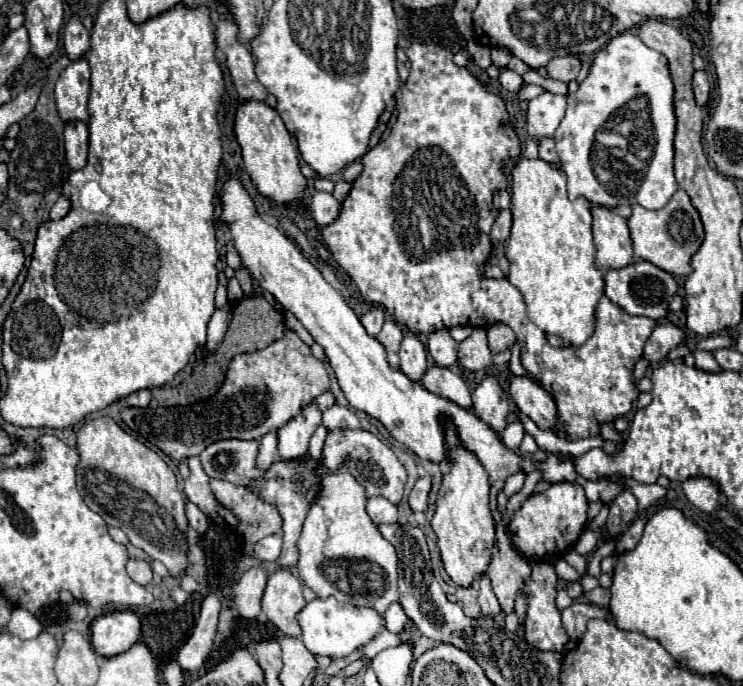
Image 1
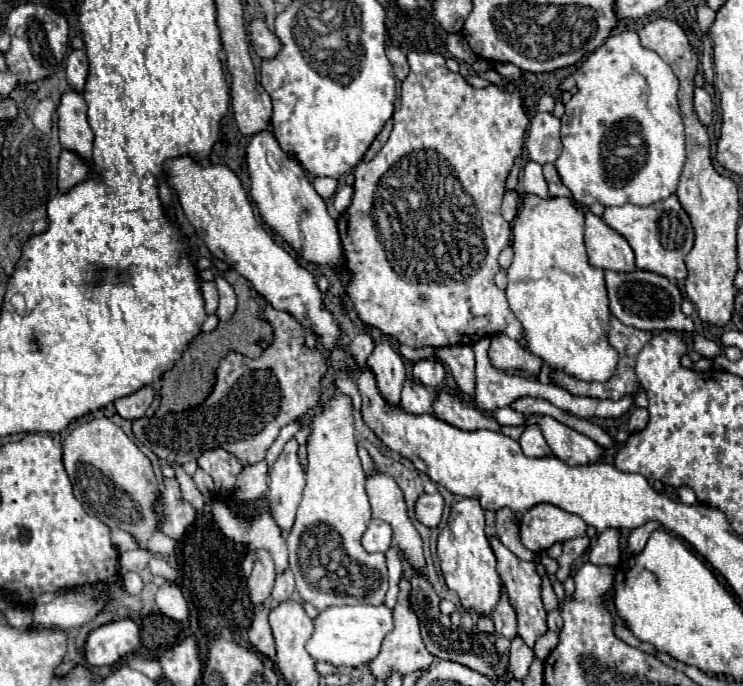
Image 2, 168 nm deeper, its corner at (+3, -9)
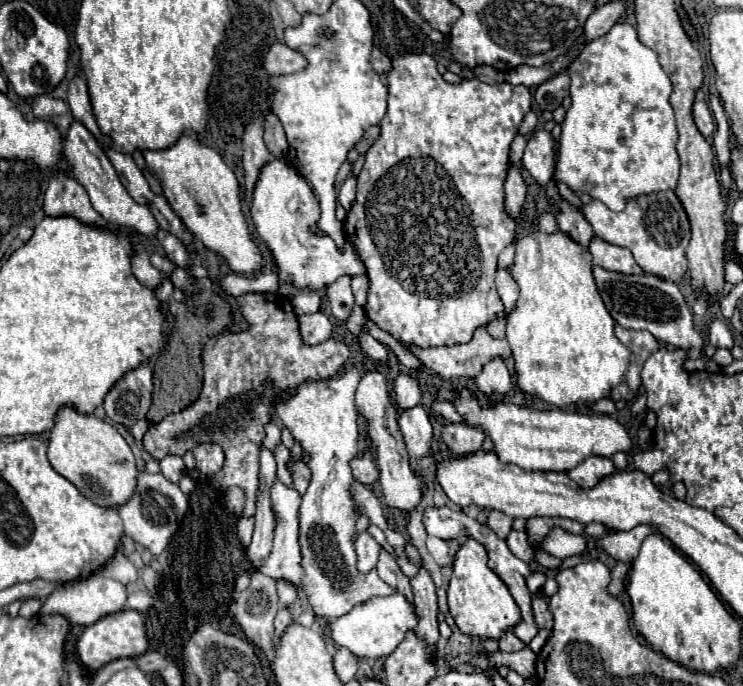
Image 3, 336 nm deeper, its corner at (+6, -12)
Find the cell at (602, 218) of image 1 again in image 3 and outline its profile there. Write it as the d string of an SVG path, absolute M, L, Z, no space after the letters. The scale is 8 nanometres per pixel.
M599 236L591 238L589 252L593 256L595 266L601 266L605 270L615 270L621 274L643 274L643 270L639 268L639 264L635 262L633 254L627 248L613 246L613 244L601 240Z

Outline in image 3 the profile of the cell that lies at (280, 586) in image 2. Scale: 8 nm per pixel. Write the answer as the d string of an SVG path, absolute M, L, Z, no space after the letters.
M281 606L277 616L275 616L275 638L273 638L273 644L277 646L279 642L279 636L283 634L283 630L291 624L291 610L287 606Z

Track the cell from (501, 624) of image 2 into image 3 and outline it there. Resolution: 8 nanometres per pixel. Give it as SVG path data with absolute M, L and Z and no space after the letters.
M507 630L507 632L503 632L503 636L499 638L499 648L501 648L503 652L519 652L519 650L525 648L525 644L523 644L511 630Z

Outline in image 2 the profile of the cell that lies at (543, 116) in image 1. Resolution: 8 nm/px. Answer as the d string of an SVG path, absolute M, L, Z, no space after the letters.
M536 113L530 119L526 151L530 161L536 161L540 165L554 163L562 151L560 119L556 119L552 113Z

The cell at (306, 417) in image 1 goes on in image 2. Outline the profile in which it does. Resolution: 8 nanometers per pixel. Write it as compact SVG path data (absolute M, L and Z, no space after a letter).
M292 439L284 445L280 457L276 459L270 481L268 481L268 505L272 519L282 529L282 535L286 537L294 525L294 515L298 509L298 503L302 499L304 491L304 469L298 463L296 457L298 443Z

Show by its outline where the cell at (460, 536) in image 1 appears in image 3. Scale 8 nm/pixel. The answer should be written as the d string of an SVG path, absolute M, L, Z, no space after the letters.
M467 536L455 554L453 574L447 588L449 612L463 634L479 638L499 638L507 628L519 622L519 608L501 578L487 566L487 550L483 544Z

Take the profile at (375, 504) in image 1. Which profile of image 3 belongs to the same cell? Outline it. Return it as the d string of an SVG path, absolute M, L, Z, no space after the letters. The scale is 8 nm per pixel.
M365 530L357 536L355 540L355 550L357 550L357 568L361 572L369 572L371 568L375 568L377 560L379 560L379 544L375 542L375 538Z

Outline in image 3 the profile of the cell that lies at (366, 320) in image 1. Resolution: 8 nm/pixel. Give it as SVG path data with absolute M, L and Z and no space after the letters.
M351 364L341 376L311 380L297 388L293 398L277 400L275 412L291 430L293 438L309 456L311 484L299 506L299 546L303 556L301 592L315 616L337 618L371 596L389 596L393 590L375 570L363 574L355 568L357 506L351 492L355 482L351 460L359 456L359 428L355 410L355 390L361 380L359 364Z

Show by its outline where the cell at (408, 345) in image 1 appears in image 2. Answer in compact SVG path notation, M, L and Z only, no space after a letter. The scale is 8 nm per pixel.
M408 379L402 389L400 407L410 415L432 413L432 397L424 385L418 385L414 379Z

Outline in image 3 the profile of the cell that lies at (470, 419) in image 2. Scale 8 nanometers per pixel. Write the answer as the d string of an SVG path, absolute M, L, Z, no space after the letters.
M447 424L441 434L447 448L455 454L471 454L481 448L485 440L485 432L477 426L469 424Z

